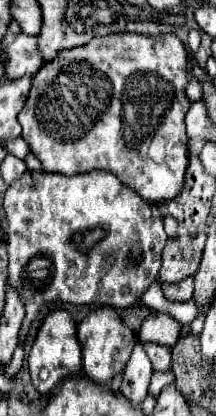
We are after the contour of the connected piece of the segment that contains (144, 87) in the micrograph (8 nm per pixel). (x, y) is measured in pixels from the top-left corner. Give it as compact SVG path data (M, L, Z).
M108 34L84 46L58 52L56 60L46 62L32 78L28 100L18 114L22 138L40 158L46 172L74 176L88 170L106 170L152 204L170 200L180 192L188 166L184 116L190 100L186 98L186 62L186 48L174 34Z

